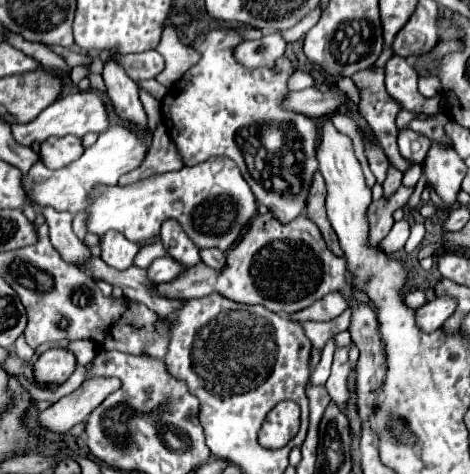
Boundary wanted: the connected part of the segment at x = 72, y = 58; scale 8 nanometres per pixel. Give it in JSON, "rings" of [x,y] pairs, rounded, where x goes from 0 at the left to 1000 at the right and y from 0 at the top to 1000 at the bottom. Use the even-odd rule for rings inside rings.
{"rings":[[[111,99],[119,112],[128,112],[128,116],[136,116],[136,124],[140,124],[140,133],[149,137],[149,141],[162,141],[162,137],[174,137],[174,133],[191,133],[196,129],[196,120],[191,116],[179,116],[179,112],[162,112],[157,103],[132,103],[132,99]]]}

